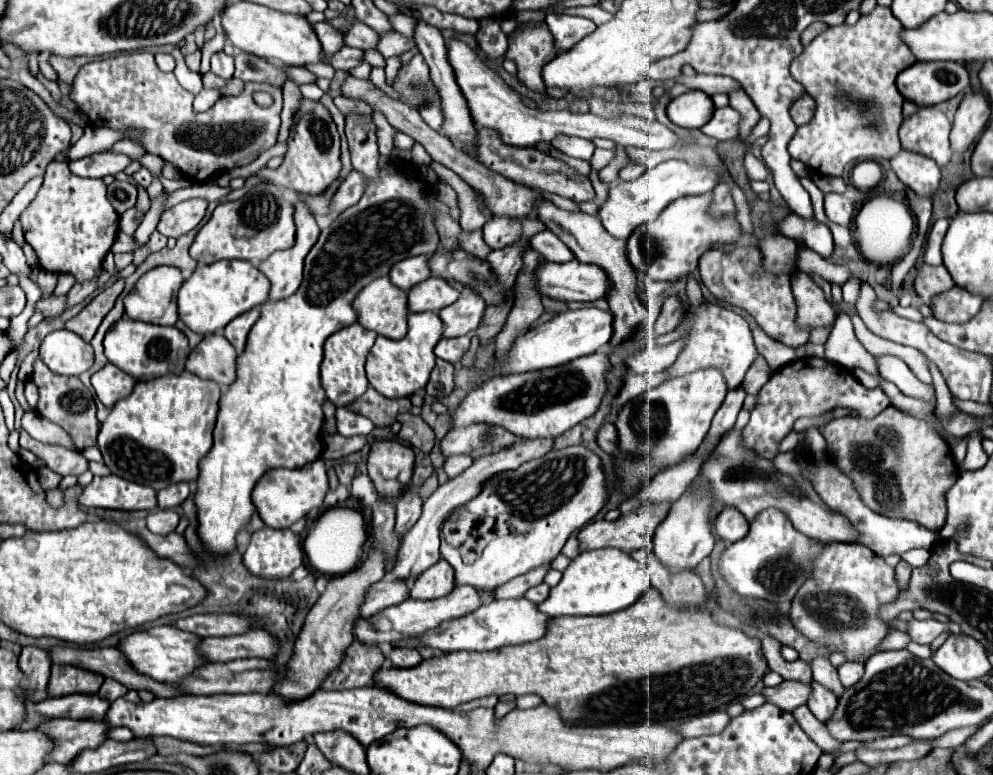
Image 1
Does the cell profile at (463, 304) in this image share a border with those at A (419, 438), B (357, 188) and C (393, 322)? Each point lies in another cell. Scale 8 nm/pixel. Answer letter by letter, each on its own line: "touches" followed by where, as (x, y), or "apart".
A: apart
B: apart
C: apart

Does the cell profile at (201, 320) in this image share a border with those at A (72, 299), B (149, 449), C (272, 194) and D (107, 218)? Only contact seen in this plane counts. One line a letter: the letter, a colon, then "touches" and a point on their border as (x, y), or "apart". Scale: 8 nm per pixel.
A: apart
B: apart
C: touches (231, 259)
D: apart

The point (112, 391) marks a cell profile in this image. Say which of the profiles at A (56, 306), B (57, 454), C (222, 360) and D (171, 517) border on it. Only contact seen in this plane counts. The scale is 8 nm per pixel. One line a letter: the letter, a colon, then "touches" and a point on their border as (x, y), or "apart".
A: apart
B: apart
C: apart
D: apart

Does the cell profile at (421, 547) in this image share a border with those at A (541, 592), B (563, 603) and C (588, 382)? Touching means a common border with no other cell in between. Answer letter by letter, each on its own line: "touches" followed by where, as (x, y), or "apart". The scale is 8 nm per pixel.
A: apart
B: apart
C: touches (537, 438)

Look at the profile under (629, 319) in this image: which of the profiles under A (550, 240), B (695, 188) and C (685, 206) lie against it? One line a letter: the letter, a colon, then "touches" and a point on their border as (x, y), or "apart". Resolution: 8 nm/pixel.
A: touches (561, 241)
B: touches (607, 231)
C: touches (627, 258)

